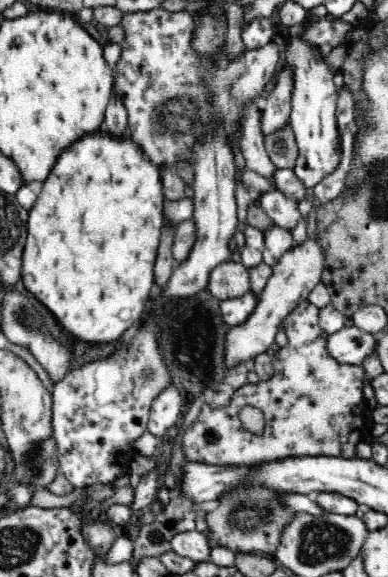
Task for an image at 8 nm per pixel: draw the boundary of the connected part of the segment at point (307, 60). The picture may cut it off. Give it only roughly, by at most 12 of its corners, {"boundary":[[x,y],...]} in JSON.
{"boundary":[[293,31],[291,170],[310,190],[342,162],[327,62]]}

